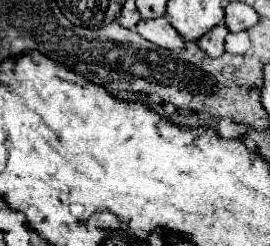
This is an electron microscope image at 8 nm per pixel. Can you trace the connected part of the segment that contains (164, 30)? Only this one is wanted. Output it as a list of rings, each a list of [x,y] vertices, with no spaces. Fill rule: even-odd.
[[[157,17],[157,19],[141,19],[137,25],[135,25],[137,33],[163,47],[163,49],[171,49],[171,51],[181,51],[185,47],[185,41],[181,39],[181,35],[173,29],[173,25],[169,25],[169,19],[167,17]]]

